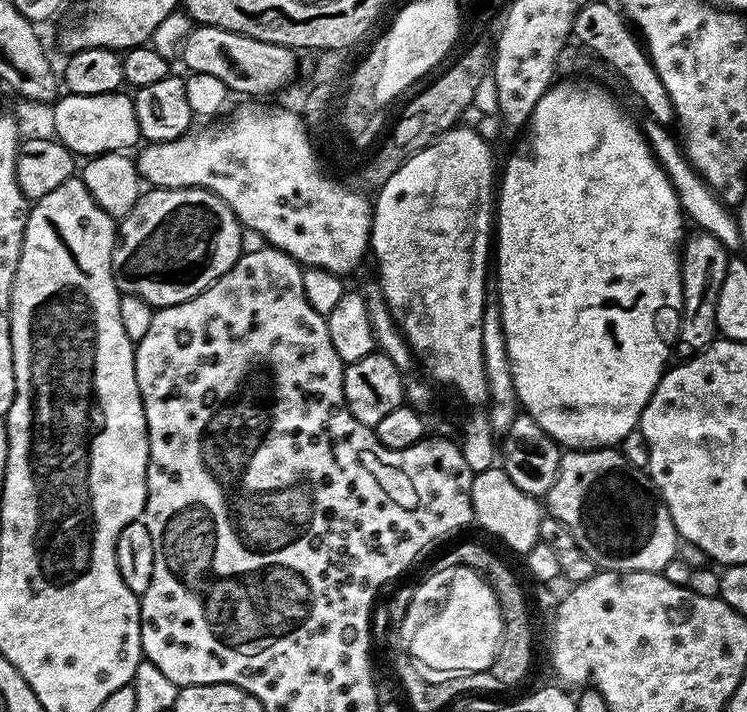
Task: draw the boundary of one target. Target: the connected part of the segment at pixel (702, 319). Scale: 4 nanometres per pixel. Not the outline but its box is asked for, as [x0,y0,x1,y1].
[679,230,729,354]

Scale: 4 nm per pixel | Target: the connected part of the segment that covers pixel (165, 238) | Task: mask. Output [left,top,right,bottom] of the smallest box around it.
[112,188,240,309]

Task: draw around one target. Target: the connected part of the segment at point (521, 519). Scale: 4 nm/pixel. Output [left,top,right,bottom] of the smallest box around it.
[472,466,541,554]

